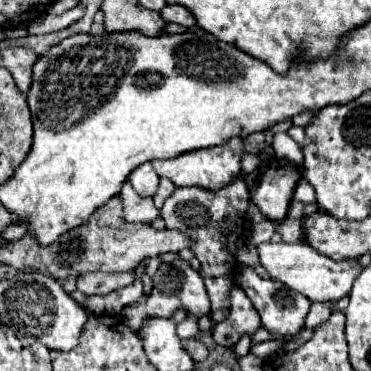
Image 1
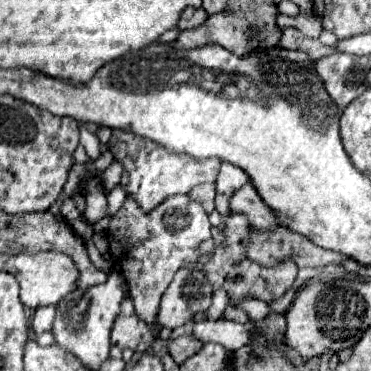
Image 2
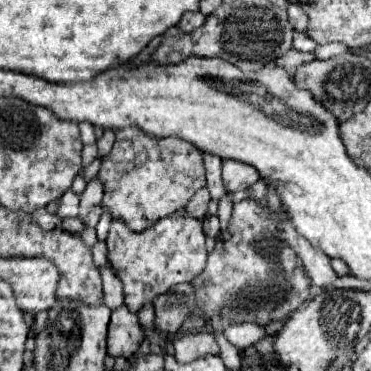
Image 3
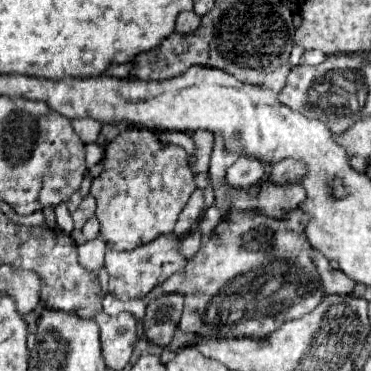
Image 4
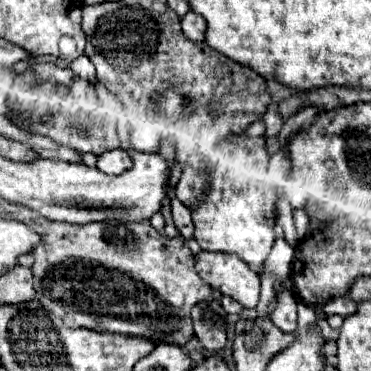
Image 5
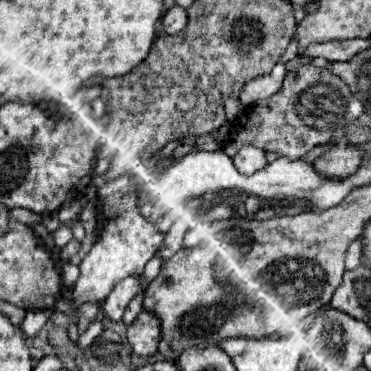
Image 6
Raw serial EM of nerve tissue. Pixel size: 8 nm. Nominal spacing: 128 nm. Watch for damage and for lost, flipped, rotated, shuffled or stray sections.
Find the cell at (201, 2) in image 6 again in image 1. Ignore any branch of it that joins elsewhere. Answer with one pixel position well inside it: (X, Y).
(122, 13)

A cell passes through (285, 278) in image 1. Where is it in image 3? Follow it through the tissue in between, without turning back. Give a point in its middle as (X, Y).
(34, 280)

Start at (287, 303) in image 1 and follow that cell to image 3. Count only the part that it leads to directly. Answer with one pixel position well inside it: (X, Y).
(71, 354)

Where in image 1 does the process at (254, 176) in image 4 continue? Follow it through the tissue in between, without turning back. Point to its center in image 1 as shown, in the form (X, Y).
(142, 180)

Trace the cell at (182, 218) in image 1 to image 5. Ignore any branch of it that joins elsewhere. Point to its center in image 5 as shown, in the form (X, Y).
(223, 273)

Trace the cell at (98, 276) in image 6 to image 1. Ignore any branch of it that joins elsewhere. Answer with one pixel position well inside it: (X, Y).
(211, 169)

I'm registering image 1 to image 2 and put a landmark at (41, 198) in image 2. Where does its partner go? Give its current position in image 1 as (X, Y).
(329, 198)

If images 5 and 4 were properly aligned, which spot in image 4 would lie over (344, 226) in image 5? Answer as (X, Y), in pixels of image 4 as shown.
(21, 230)

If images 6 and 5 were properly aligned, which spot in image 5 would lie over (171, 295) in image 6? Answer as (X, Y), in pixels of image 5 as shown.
(196, 290)

